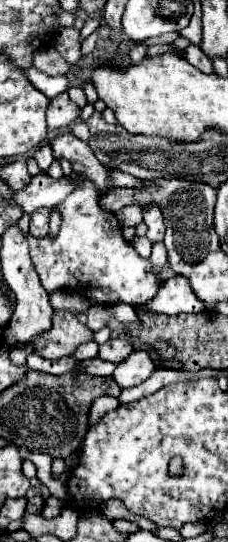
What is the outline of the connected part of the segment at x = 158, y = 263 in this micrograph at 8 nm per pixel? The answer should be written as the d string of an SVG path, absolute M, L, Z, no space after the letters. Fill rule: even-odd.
M163 242L152 244L150 261L155 269L155 275L157 276L167 263L167 250Z

